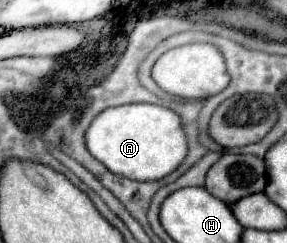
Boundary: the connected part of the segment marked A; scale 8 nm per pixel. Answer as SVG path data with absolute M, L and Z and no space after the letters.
M131 103L103 109L85 131L89 153L111 173L135 181L157 181L179 167L187 155L187 139L179 115L167 107L151 103Z

